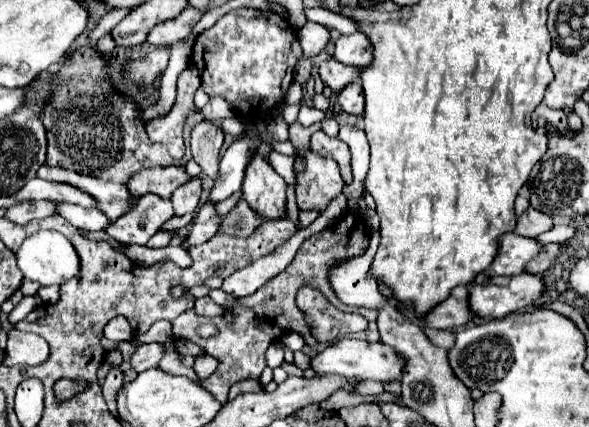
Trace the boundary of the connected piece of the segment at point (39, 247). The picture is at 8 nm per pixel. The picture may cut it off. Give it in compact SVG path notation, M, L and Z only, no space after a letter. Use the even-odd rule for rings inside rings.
M49 230L29 236L23 242L23 246L17 250L17 258L19 258L17 266L23 272L23 278L33 280L41 286L53 286L53 284L61 286L67 280L71 280L73 276L77 276L81 270L81 260L77 256L77 252L71 246L67 246L67 238L59 232L49 232Z

